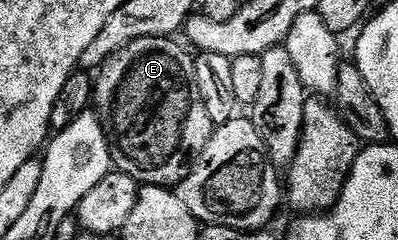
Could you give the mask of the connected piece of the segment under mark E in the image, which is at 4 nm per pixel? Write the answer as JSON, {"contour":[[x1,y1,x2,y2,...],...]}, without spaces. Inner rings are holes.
{"contour":[[166,36,138,38,110,54,94,76,94,111,108,139,115,171,130,174,130,178,141,185,181,184,188,177,189,168,206,150,206,142,210,142,214,131,210,114,206,114,206,102,202,102,202,94,198,94,193,53,183,43,176,42]]}

